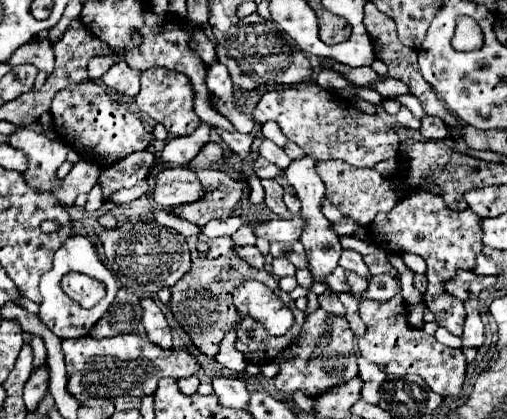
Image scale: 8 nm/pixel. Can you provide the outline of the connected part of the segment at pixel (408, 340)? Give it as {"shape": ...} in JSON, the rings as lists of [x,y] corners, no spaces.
{"shape":[[[397,293],[391,301],[361,301],[359,315],[367,325],[367,333],[359,337],[357,347],[361,349],[361,357],[379,365],[385,375],[419,375],[425,383],[439,395],[457,395],[465,381],[465,355],[461,349],[451,349],[441,345],[433,335],[427,335],[423,329],[413,329],[407,325],[407,305],[401,293]]]}

